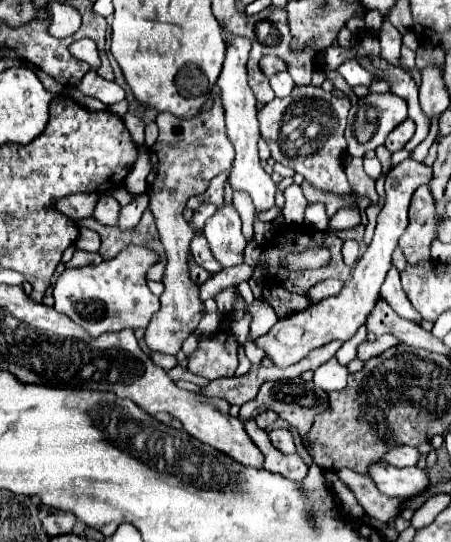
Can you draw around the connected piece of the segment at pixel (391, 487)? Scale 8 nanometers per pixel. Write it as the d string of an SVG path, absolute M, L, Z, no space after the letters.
M374 463L370 467L370 477L374 479L374 483L384 495L400 497L400 499L408 499L430 485L428 471L416 465L398 469L386 463Z

